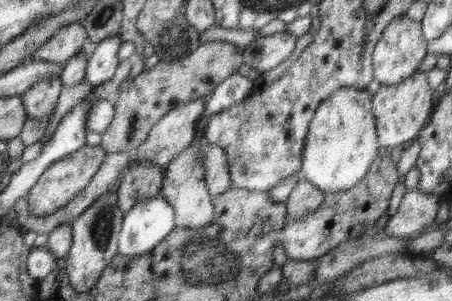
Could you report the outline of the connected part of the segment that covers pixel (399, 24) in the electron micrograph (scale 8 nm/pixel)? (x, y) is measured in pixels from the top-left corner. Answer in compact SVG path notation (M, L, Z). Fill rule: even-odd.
M405 16L395 17L385 27L372 54L372 69L374 70L373 76L375 80L379 80L381 85L395 85L403 82L403 80L409 78L412 74L415 74L419 69L420 62L425 58L427 45L428 42L423 38L420 22L411 20Z

